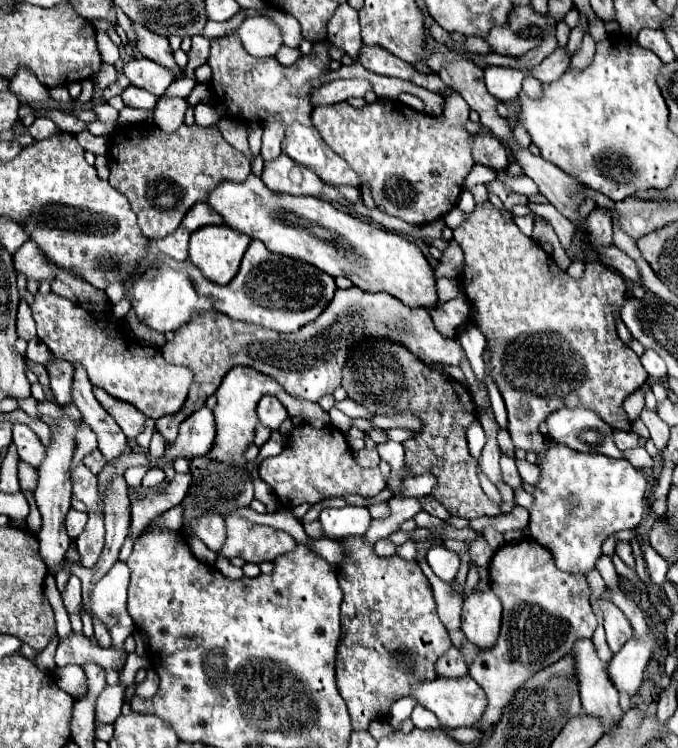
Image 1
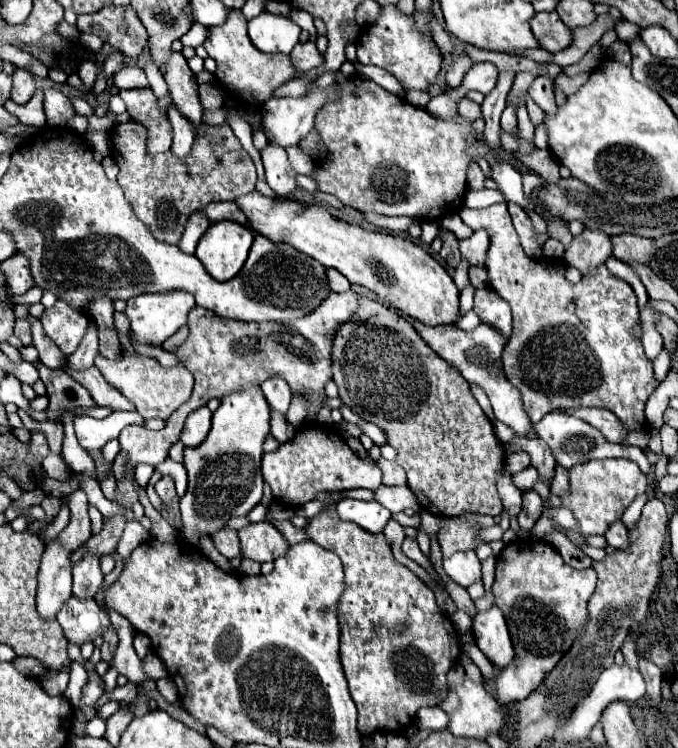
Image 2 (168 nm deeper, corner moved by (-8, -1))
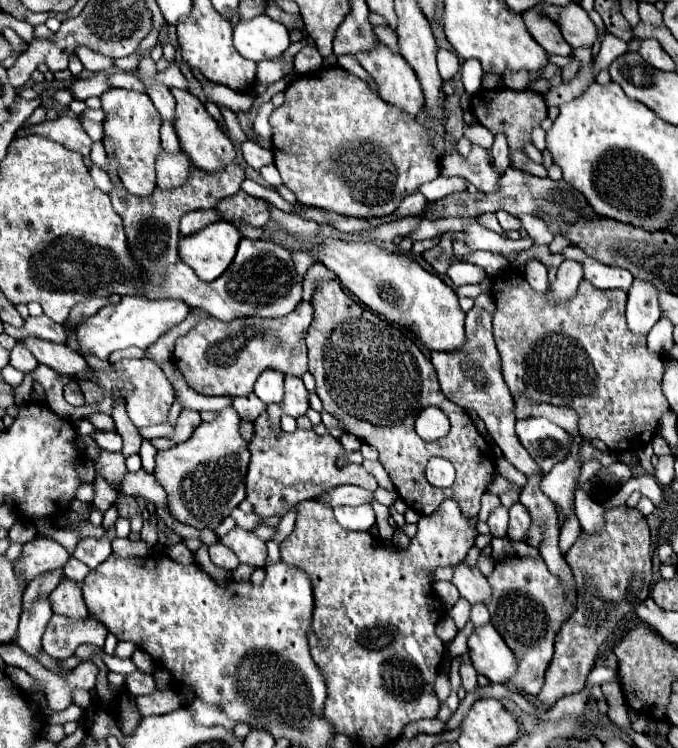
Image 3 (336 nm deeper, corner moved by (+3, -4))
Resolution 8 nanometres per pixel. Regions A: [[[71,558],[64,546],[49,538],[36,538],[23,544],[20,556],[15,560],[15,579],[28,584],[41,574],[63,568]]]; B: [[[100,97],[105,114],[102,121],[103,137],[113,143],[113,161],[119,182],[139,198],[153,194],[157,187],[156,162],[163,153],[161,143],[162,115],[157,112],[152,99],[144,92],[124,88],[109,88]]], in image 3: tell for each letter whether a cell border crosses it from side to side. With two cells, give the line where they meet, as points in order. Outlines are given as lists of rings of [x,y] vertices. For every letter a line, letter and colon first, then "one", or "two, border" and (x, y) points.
A: one
B: one

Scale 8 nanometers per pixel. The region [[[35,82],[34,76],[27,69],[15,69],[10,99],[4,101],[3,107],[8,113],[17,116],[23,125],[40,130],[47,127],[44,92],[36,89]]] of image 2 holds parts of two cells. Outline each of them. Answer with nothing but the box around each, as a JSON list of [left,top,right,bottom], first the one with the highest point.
[[10,68,36,104],[3,90,47,130]]

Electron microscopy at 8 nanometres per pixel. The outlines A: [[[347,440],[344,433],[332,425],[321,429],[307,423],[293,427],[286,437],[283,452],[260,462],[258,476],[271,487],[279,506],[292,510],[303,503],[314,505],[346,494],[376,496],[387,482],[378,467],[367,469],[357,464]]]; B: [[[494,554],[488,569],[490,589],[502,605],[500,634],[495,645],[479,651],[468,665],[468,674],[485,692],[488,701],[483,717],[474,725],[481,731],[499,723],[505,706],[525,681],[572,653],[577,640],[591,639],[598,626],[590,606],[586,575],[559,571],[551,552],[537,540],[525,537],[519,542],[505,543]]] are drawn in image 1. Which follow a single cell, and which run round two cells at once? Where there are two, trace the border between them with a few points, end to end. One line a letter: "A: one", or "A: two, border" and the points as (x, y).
A: one
B: one

